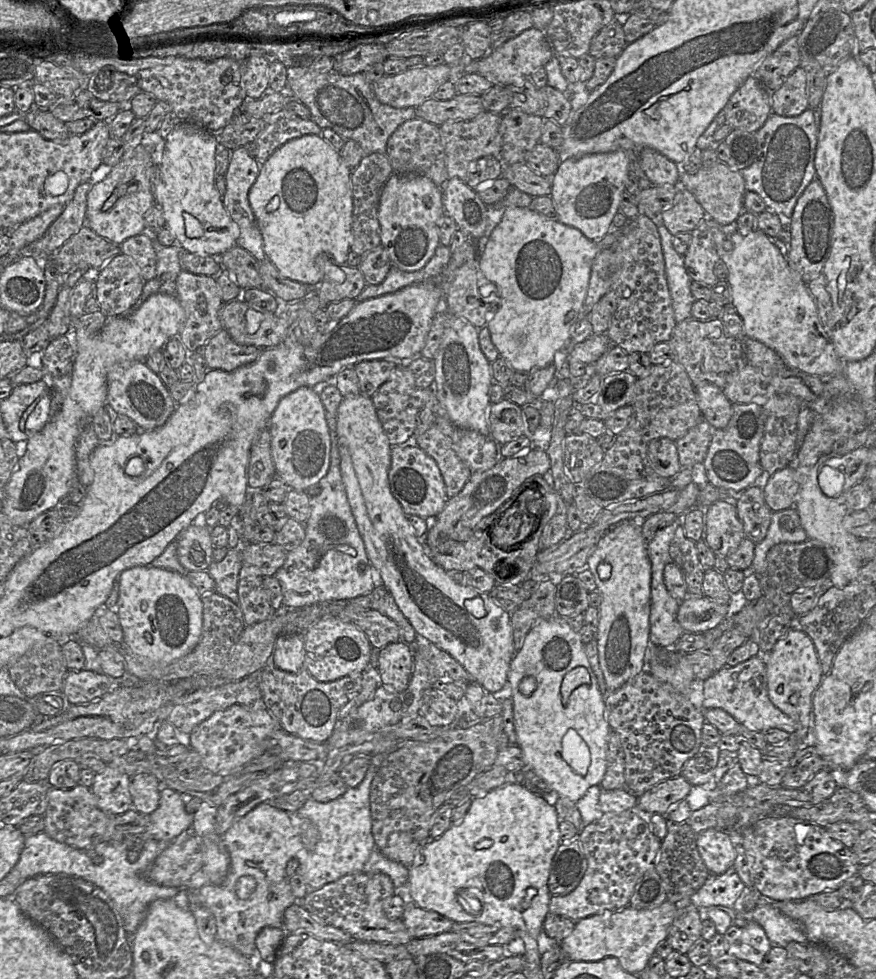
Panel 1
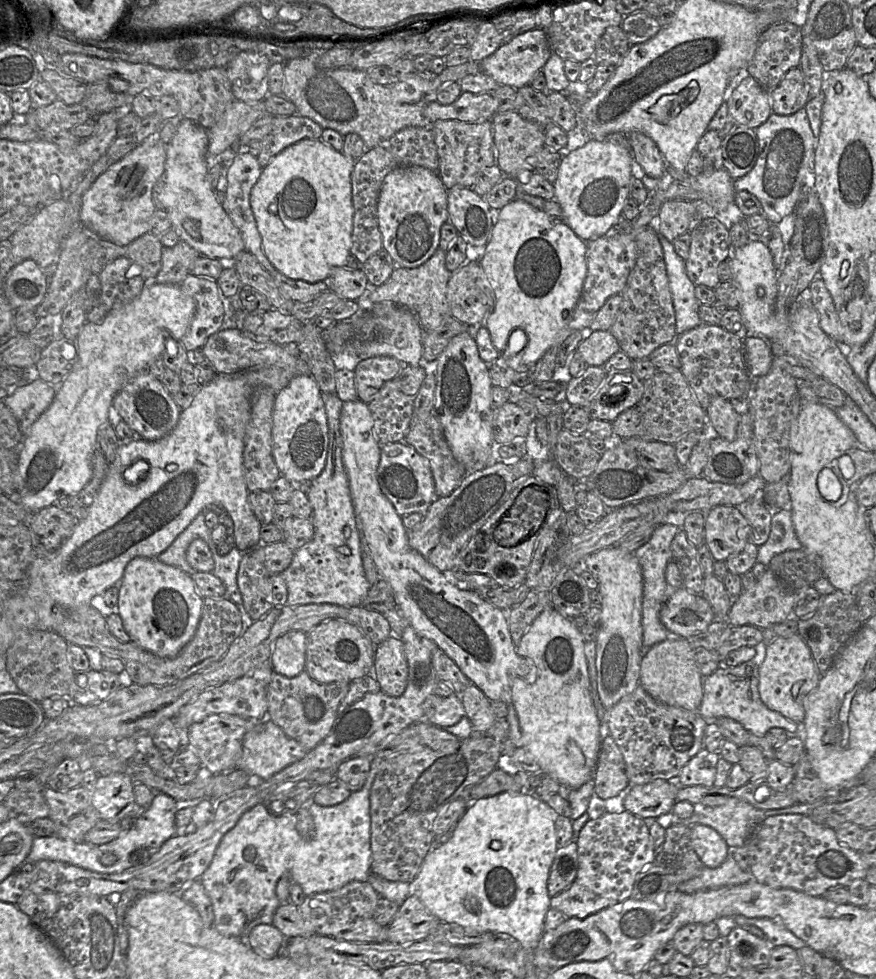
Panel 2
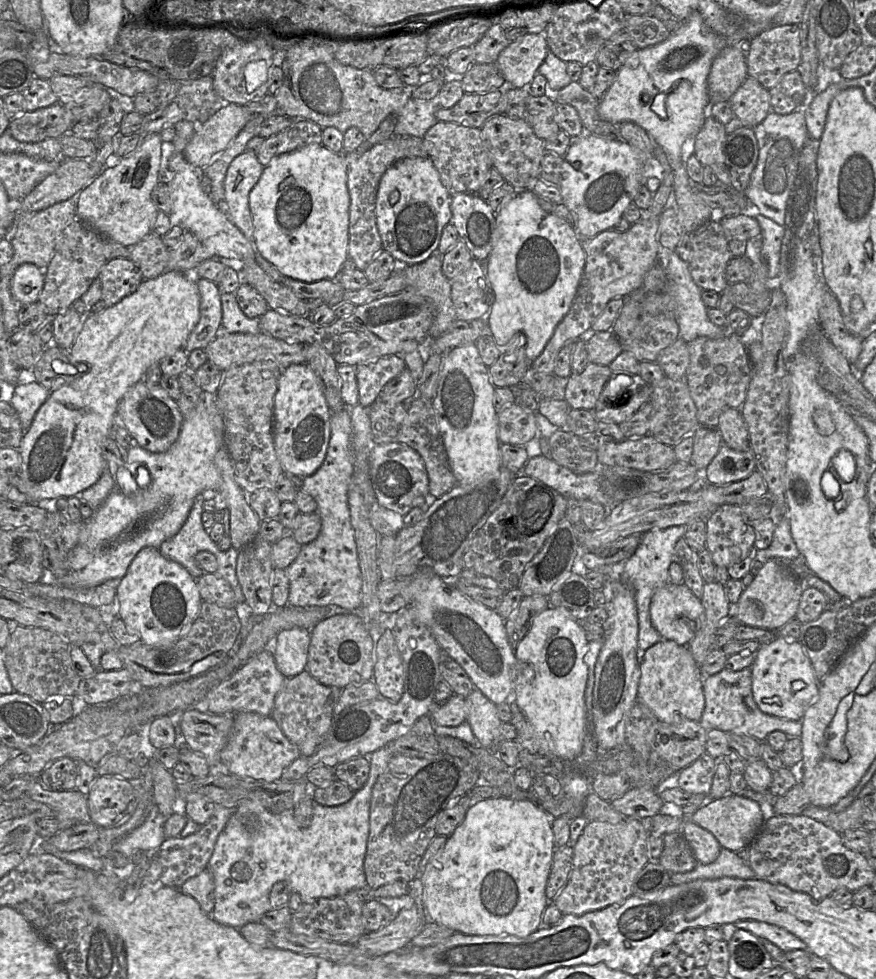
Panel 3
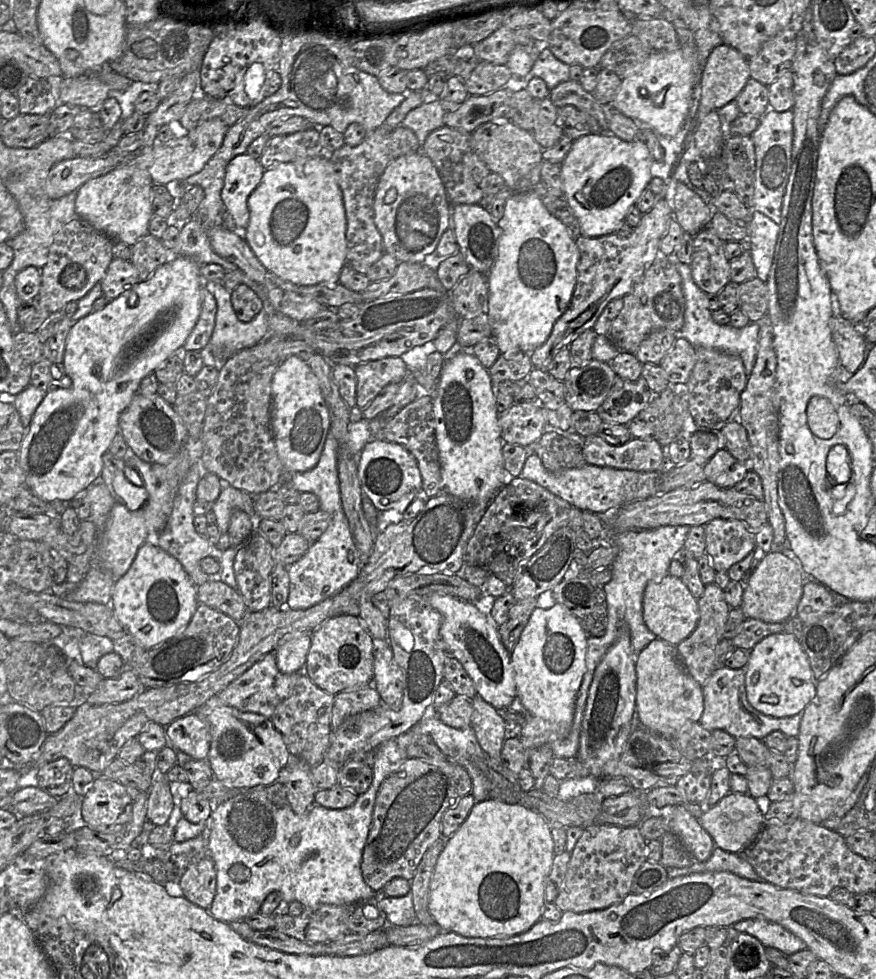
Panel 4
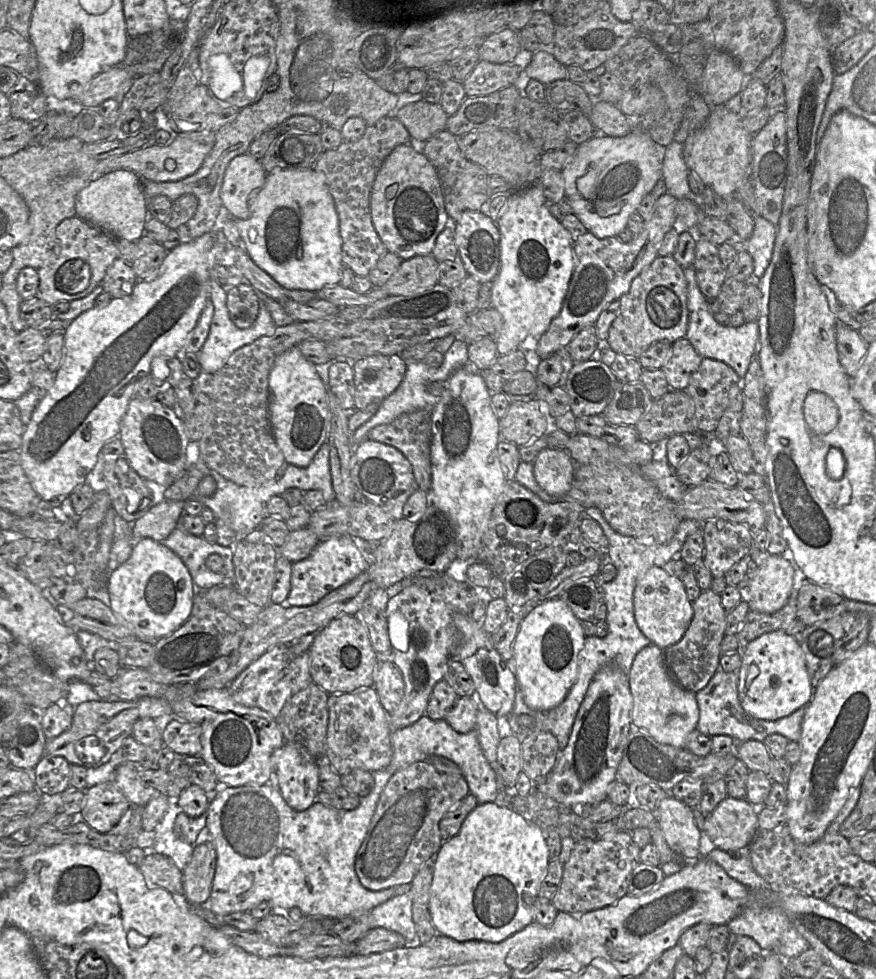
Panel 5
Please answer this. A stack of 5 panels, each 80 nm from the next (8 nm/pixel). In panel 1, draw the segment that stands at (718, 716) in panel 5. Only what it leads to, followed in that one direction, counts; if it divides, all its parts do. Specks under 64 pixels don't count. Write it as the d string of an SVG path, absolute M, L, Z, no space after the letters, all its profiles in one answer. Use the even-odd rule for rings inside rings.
M756 655L735 666L724 666L703 681L702 709L721 708L752 731L778 728L793 735L796 722L779 710L769 699L765 656Z

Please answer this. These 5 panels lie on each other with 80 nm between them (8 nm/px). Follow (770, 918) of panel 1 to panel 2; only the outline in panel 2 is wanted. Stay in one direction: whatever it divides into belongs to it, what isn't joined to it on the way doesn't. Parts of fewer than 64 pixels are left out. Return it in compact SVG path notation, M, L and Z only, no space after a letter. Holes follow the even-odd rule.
M737 915L734 919L740 927L755 926L762 930L774 947L789 946L798 950L807 946L802 939L778 921L768 918L747 918L742 915Z

